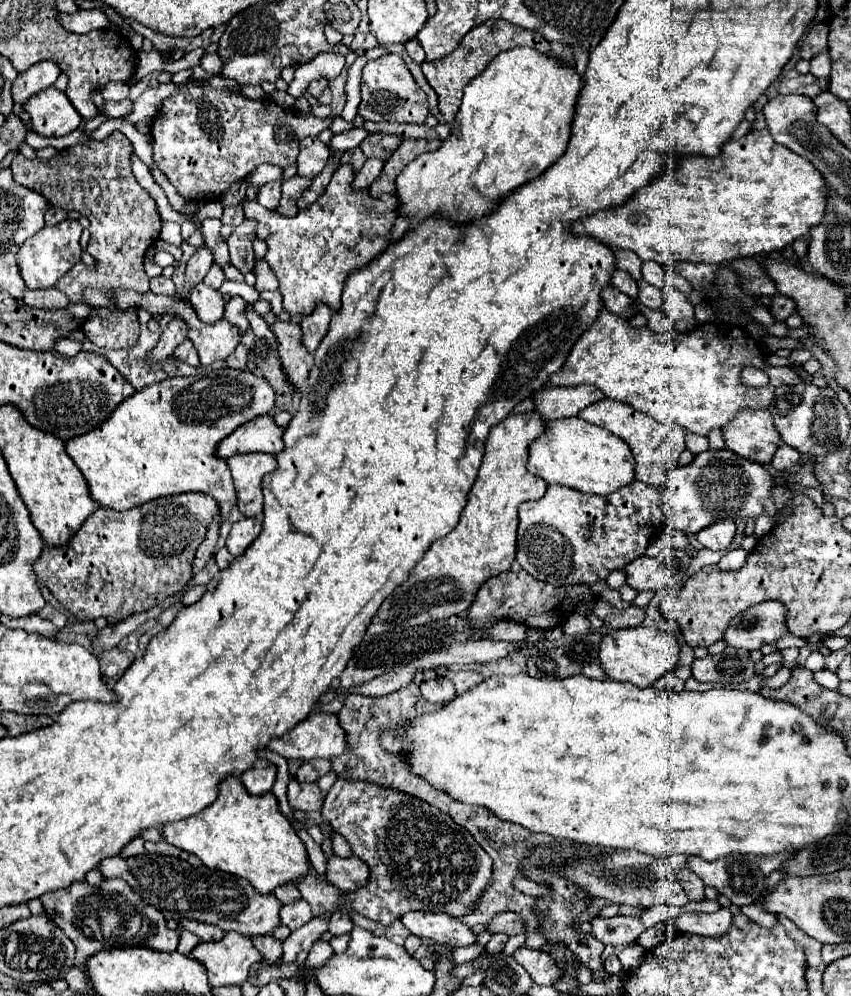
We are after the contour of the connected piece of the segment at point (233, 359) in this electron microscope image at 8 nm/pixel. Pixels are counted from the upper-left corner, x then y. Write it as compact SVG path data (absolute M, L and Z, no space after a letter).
M239 343L237 349L227 357L227 365L233 369L245 369L247 363L249 363L249 349L243 343Z

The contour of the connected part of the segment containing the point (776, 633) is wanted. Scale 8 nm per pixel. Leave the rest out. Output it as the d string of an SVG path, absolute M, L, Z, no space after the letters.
M763 601L753 605L741 617L735 617L725 631L725 641L731 647L745 651L761 649L765 643L777 643L787 629L787 609L781 601Z

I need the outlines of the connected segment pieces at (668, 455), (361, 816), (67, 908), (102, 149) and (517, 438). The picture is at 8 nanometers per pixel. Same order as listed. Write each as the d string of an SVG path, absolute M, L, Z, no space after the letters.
M601 399L593 405L589 405L585 411L581 411L579 415L583 421L589 421L593 425L599 425L607 431L611 431L613 435L621 437L633 451L633 457L637 461L635 465L635 479L653 485L653 487L661 487L665 477L677 467L677 459L681 455L681 451L685 449L685 429L677 423L661 423L655 421L653 417L647 417L645 413L635 411L633 407L629 407L627 403L621 401L613 401L613 399Z
M341 777L325 795L321 813L329 819L333 829L349 841L353 855L365 861L371 869L369 885L347 895L349 907L381 925L393 923L407 911L433 911L449 917L461 917L477 907L477 899L491 879L491 857L469 835L469 831L457 825L443 811L409 793L389 789L387 785L373 785L371 781Z
M107 879L99 885L99 889L85 881L73 883L67 889L45 893L41 903L47 917L75 943L75 965L79 969L87 969L89 957L105 949L137 945L157 951L175 951L179 943L179 933L167 927L163 913L141 901L141 897L121 879Z
M113 131L105 141L79 143L59 151L47 161L25 159L17 155L11 163L13 179L41 193L51 207L63 211L79 211L89 219L91 239L87 251L97 259L95 269L87 269L83 263L75 265L61 281L55 285L63 291L71 303L83 303L83 289L133 289L137 293L149 291L149 277L143 269L143 257L159 237L161 219L155 201L149 197L139 183L135 183L131 173L131 141L121 133Z
M537 411L511 413L491 429L485 443L483 463L469 491L469 501L461 513L459 525L427 549L419 565L413 567L409 579L383 601L377 613L379 619L401 627L419 627L459 615L471 607L477 591L489 577L509 571L515 559L519 525L517 507L525 501L541 499L547 491L547 483L527 471L529 445L543 433L545 419Z

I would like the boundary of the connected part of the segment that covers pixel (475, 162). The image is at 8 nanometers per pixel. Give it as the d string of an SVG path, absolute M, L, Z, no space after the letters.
M515 47L499 53L483 73L465 85L465 95L455 117L459 131L453 131L437 151L423 153L411 161L401 171L401 177L397 177L397 199L401 201L401 211L411 213L417 221L441 213L459 223L489 213L501 197L539 177L565 153L581 87L583 83L575 67L551 53L539 53L531 47Z

